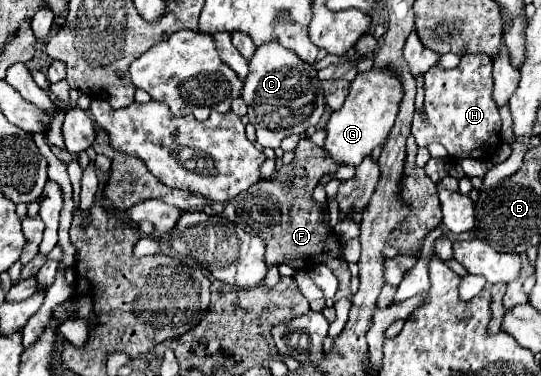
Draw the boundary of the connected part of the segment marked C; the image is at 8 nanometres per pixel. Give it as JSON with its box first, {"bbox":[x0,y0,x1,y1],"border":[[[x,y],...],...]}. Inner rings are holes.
{"bbox":[242,41,324,147],"border":[[[270,41],[262,47],[256,49],[254,57],[250,59],[250,73],[244,81],[244,89],[242,89],[242,99],[248,105],[248,117],[250,123],[256,127],[256,141],[262,147],[280,147],[280,141],[292,133],[300,135],[304,133],[308,127],[318,125],[322,113],[324,113],[324,87],[322,81],[316,79],[316,69],[308,63],[304,63],[302,59],[296,57],[296,53],[290,53],[290,49],[284,49],[282,45],[278,45],[276,41]]]}

